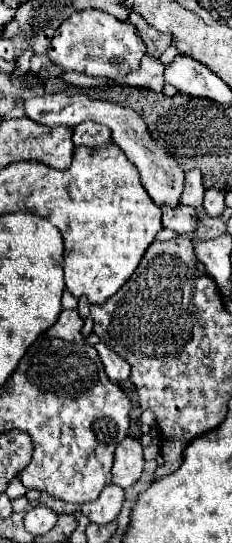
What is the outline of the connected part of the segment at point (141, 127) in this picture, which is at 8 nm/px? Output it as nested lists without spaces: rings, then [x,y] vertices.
[[[57,93],[57,95],[49,95],[49,97],[31,97],[25,101],[25,115],[37,123],[49,125],[49,127],[57,127],[57,125],[79,125],[83,121],[97,121],[97,123],[105,123],[111,131],[113,131],[113,141],[123,149],[123,153],[127,155],[127,159],[139,169],[141,175],[141,183],[147,189],[147,193],[151,195],[151,199],[157,205],[179,205],[179,195],[183,191],[183,169],[175,163],[175,159],[171,159],[167,155],[167,151],[163,147],[159,147],[147,127],[145,121],[141,119],[141,115],[133,109],[125,109],[117,103],[107,103],[107,101],[95,101],[89,99],[85,95],[73,93],[73,95],[65,95],[65,93]]]

